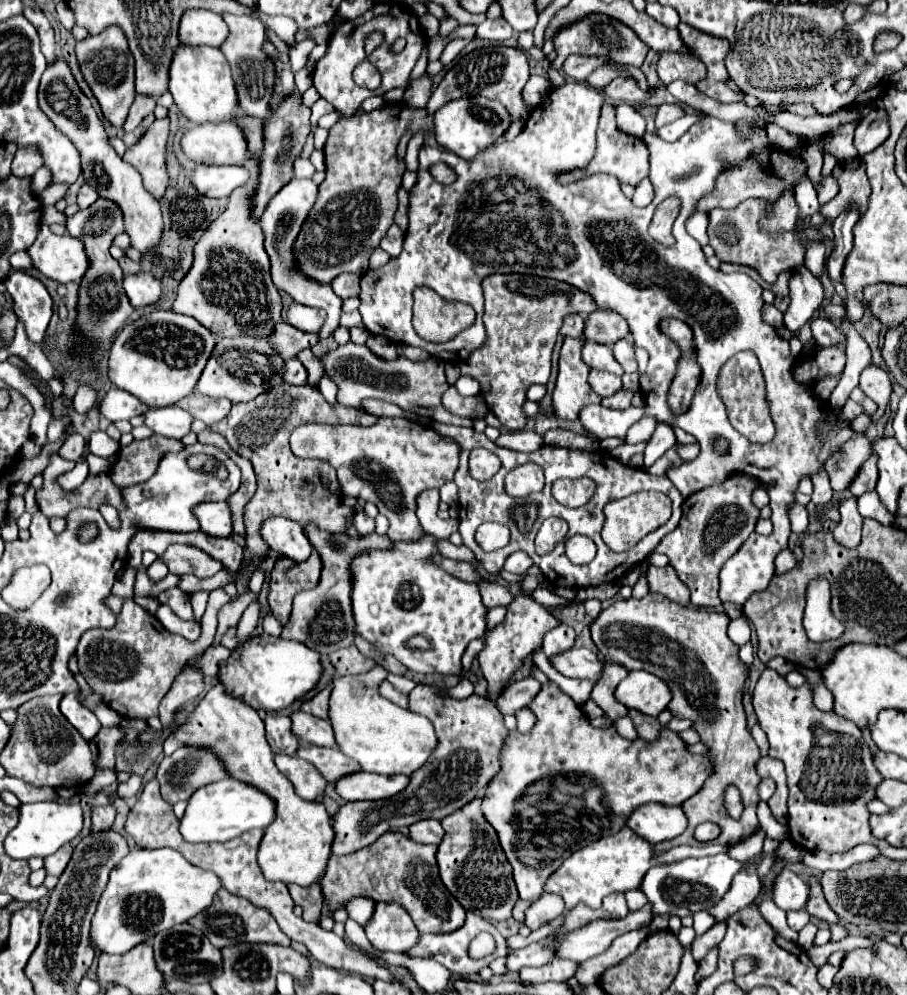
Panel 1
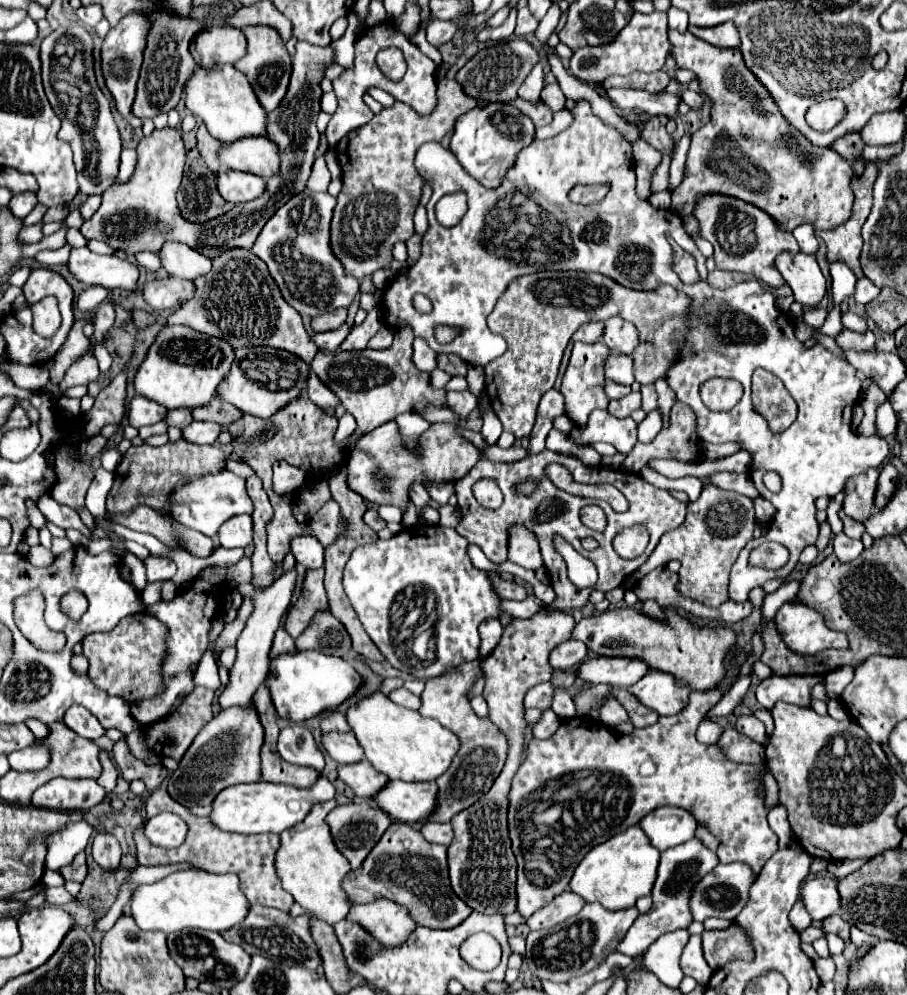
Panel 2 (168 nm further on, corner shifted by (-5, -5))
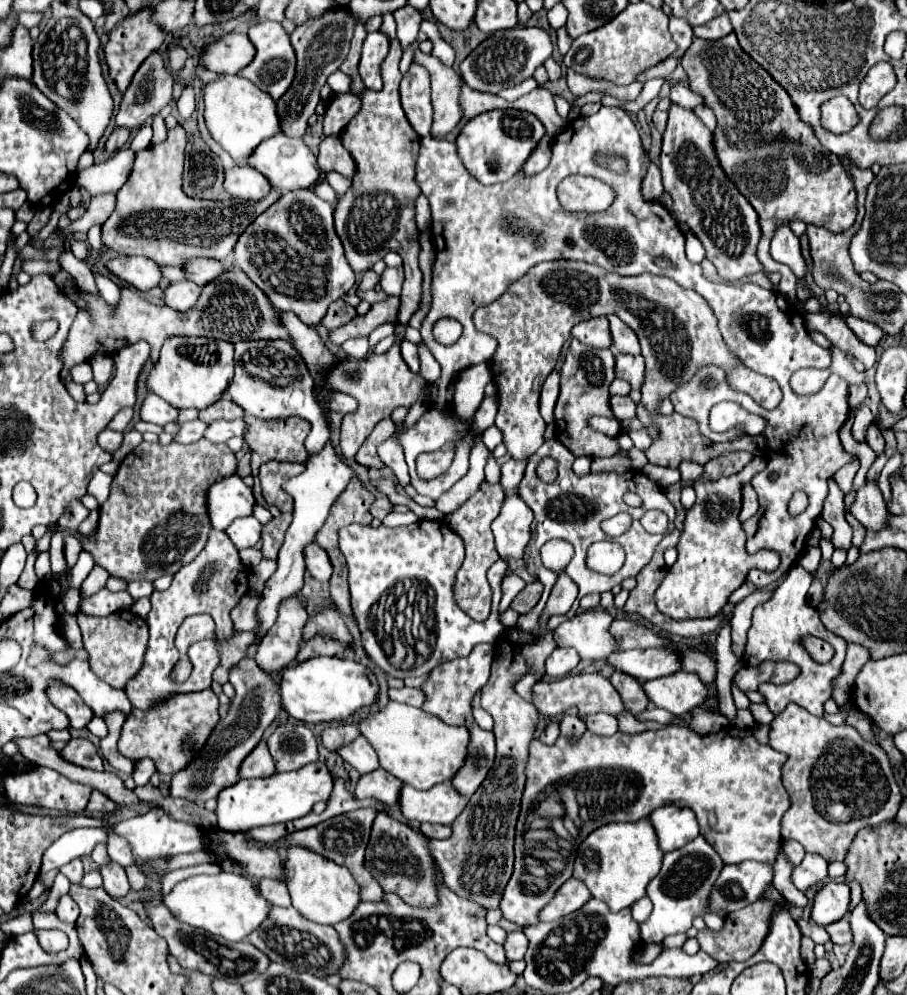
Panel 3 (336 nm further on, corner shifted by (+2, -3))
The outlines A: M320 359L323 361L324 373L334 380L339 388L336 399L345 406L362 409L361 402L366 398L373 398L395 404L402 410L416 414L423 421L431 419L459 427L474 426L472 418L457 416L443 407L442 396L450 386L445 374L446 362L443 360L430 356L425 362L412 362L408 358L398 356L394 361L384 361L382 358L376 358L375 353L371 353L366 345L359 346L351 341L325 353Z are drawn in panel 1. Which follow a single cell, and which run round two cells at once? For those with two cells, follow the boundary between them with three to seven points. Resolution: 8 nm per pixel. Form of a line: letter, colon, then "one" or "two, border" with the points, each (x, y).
A: one

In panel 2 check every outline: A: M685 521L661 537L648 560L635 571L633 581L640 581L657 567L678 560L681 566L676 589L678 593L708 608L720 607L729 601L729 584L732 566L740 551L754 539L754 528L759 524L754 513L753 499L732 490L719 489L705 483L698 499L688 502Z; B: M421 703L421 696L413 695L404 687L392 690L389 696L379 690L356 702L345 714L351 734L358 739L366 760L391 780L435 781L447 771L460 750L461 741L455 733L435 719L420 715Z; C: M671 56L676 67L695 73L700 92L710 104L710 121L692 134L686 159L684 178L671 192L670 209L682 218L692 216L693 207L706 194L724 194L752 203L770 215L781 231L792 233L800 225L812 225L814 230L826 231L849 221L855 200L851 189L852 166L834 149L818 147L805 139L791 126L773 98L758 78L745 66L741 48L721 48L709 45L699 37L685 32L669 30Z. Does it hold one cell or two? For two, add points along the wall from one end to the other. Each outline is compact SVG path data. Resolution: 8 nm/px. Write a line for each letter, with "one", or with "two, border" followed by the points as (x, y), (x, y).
A: one
B: two, border (388, 697), (401, 706), (418, 710)
C: one

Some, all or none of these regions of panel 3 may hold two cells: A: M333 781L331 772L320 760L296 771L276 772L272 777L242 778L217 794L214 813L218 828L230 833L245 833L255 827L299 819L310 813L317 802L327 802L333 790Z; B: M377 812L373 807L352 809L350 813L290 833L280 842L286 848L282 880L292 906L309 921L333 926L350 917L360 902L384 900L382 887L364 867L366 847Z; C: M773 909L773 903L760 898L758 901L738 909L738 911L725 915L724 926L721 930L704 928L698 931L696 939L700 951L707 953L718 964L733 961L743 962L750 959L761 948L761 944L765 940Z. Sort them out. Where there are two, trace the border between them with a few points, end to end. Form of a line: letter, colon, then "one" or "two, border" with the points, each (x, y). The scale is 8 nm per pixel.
A: one
B: two, border (285, 847), (292, 843), (304, 845), (343, 865), (358, 885), (360, 901)
C: one

